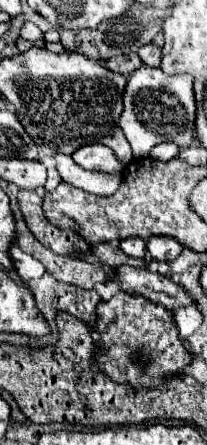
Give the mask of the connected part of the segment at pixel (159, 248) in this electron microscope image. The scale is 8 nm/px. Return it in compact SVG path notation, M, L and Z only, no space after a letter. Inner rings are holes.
M151 236L147 240L147 252L155 258L155 260L163 260L163 262L173 262L179 252L183 248L179 246L179 242L175 242L173 238L167 236Z

